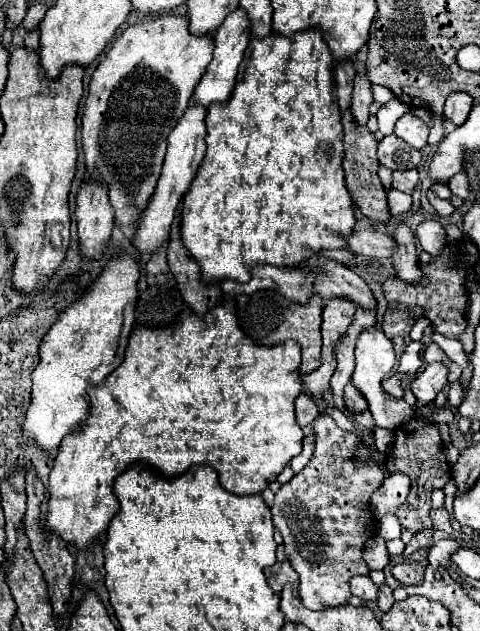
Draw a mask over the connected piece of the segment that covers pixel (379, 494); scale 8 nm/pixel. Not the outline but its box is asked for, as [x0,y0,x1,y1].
[370,474,410,516]

